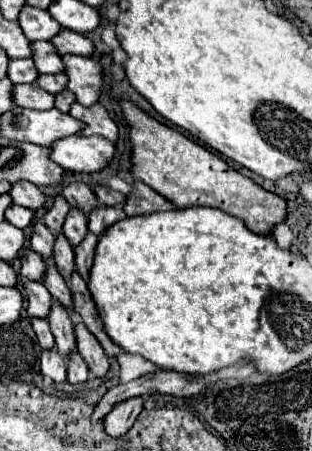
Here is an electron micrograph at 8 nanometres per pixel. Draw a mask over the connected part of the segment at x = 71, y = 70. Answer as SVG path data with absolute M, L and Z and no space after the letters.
M62 55L62 63L64 63L64 73L68 77L66 89L76 95L76 101L84 107L96 103L102 85L100 63L80 55Z

